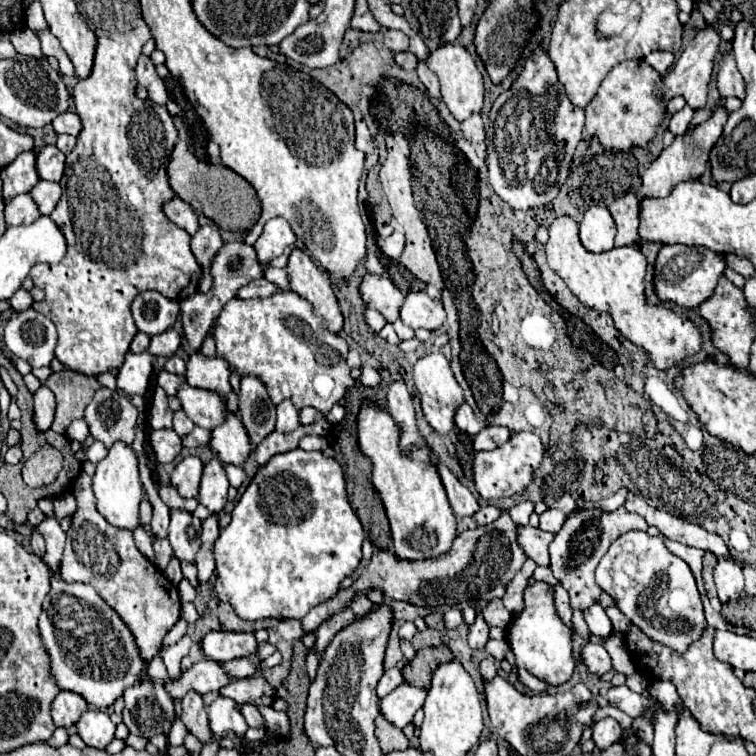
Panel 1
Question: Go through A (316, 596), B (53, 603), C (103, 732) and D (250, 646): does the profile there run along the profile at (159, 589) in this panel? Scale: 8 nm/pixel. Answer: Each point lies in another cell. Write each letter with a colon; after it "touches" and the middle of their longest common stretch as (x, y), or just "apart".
A: apart
B: touches (112, 609)
C: apart
D: apart

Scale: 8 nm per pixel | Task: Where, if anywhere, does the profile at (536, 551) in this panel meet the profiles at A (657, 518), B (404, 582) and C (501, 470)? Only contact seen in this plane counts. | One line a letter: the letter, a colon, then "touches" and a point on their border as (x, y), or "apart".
A: apart
B: touches (520, 544)
C: apart

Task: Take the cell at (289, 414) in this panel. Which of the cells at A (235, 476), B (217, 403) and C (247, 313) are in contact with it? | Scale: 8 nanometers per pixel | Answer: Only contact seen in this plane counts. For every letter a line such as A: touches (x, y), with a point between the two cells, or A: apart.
A: apart
B: apart
C: touches (290, 401)

